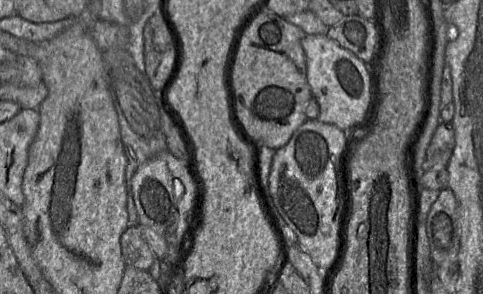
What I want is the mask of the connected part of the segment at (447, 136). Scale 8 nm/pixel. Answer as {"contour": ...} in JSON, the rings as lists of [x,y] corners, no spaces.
{"contour":[[[440,122],[426,152],[422,172],[447,167],[455,147],[455,132],[451,123]]]}

